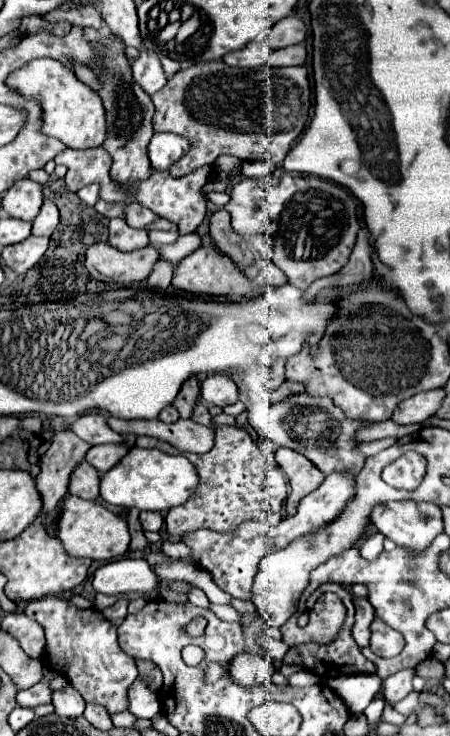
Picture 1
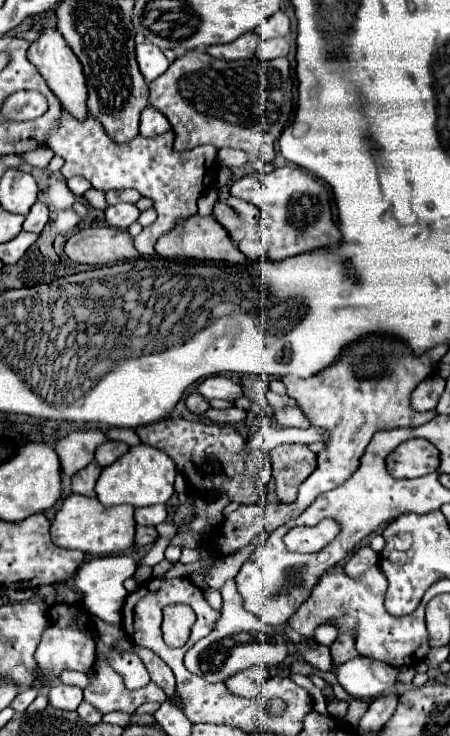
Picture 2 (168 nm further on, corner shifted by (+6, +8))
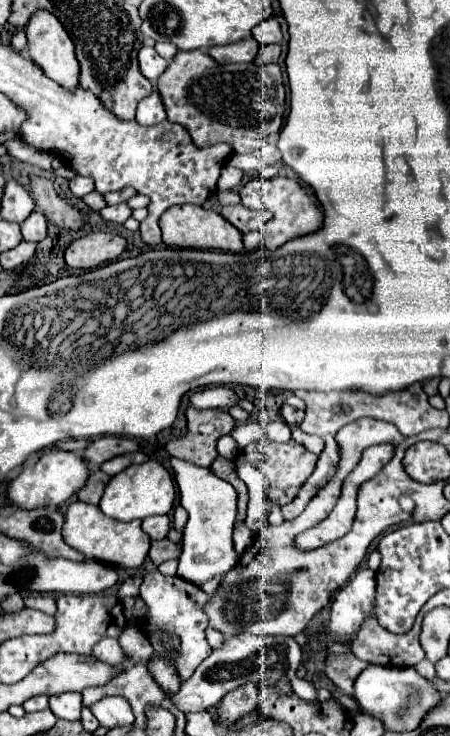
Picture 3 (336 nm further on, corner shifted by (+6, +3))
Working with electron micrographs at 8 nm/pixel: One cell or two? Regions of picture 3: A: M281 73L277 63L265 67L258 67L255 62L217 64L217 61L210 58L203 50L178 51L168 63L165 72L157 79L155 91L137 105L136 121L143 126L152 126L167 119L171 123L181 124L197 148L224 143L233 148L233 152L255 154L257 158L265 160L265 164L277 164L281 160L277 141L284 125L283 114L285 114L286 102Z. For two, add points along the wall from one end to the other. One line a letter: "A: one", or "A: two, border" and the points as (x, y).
A: two, border (155, 89), (163, 102), (167, 118)

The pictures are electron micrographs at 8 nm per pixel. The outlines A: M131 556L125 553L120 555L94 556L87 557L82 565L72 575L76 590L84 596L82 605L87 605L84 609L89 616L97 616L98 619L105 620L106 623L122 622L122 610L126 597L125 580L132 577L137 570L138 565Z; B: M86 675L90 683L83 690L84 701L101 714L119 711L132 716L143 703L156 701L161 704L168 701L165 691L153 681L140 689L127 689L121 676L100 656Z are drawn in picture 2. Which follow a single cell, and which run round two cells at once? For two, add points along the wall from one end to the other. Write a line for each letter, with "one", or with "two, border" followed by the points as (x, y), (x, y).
A: one
B: one

